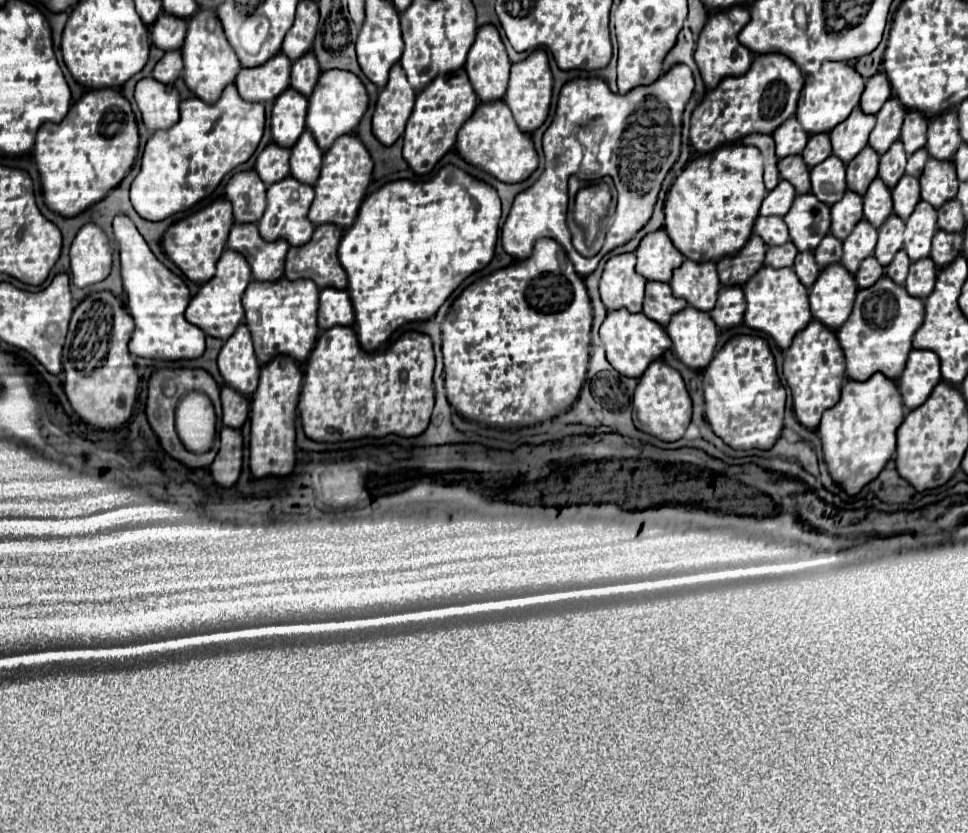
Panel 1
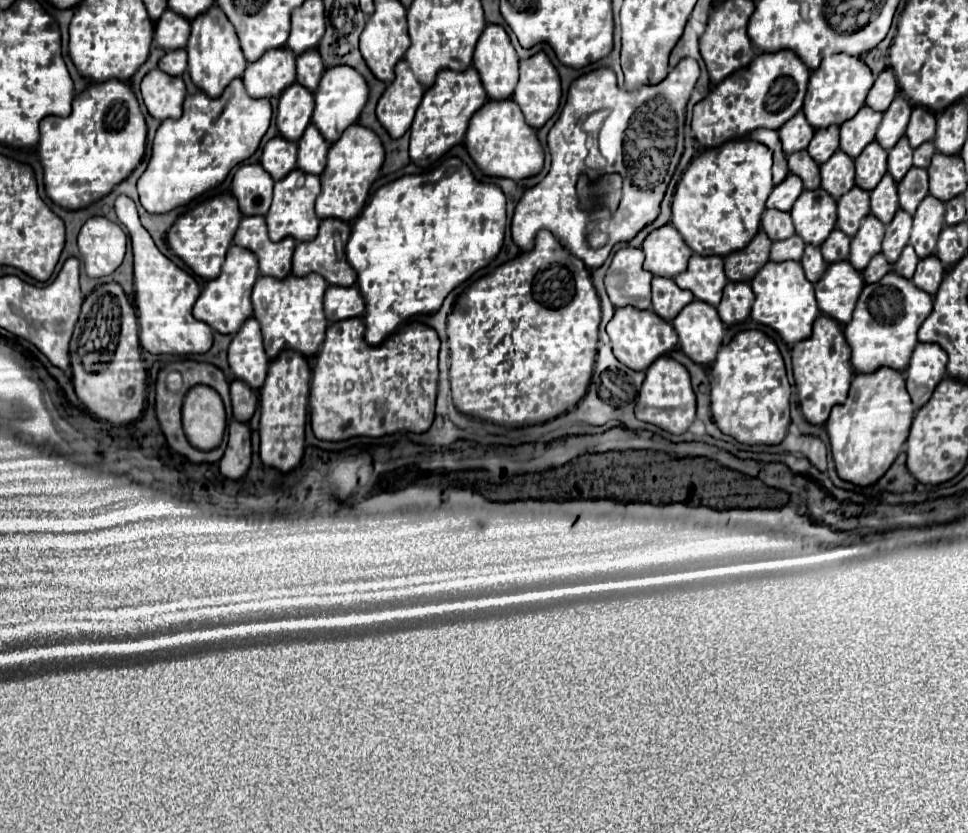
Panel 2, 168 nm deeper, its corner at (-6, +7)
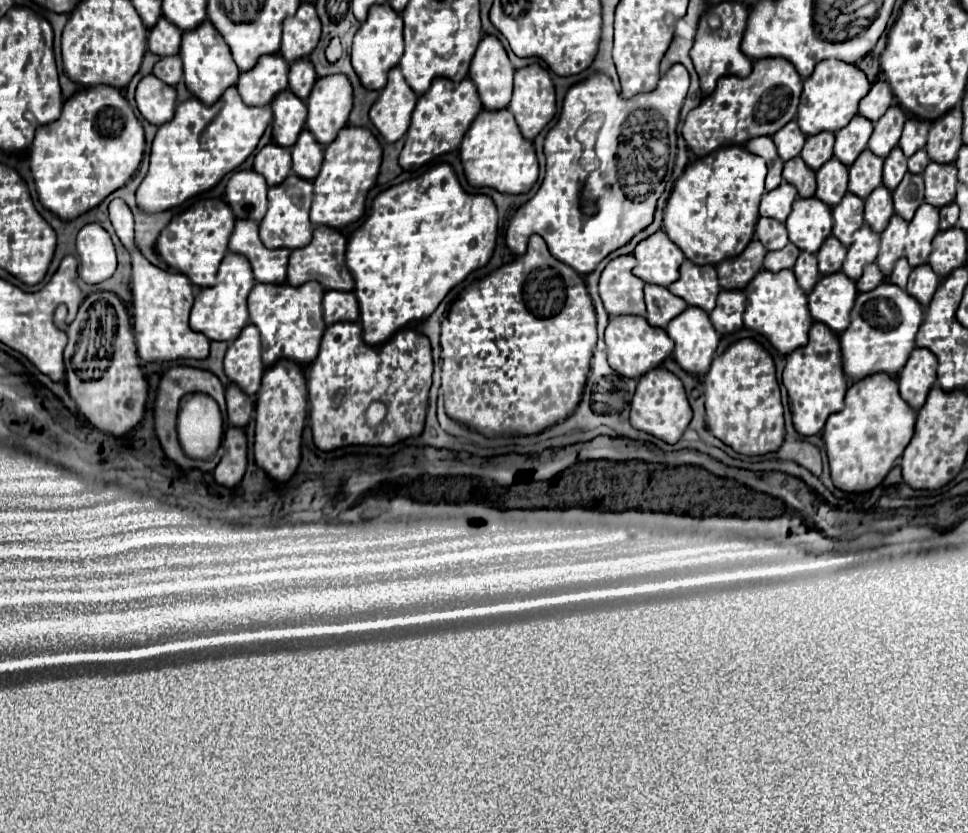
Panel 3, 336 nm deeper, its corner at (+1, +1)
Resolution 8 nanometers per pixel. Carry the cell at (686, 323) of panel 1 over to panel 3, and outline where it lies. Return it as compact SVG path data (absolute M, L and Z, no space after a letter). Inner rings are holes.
M688 306L668 324L666 332L676 344L674 360L680 368L694 376L706 374L720 342L708 314L702 308Z

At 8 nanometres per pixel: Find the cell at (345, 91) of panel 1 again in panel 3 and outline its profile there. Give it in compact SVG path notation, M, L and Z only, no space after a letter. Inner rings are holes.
M344 74L318 78L306 106L306 128L320 144L328 146L338 130L348 124L348 114L352 110L352 86L348 78L344 78Z

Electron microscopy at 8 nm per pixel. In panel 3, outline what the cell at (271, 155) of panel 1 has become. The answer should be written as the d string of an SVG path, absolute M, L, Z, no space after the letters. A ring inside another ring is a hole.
M278 144L264 146L254 158L254 170L266 178L268 186L280 184L292 170L290 148L282 148Z

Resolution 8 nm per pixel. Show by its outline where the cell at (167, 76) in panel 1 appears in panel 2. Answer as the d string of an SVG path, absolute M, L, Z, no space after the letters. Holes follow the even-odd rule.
M169 50L159 60L159 68L171 76L181 76L187 68L187 52L185 50Z

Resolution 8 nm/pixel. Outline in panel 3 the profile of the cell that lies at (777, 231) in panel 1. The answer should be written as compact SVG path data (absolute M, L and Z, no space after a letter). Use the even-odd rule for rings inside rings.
M760 218L758 220L756 238L764 244L766 250L780 250L790 242L786 226L782 222L772 220L772 218Z

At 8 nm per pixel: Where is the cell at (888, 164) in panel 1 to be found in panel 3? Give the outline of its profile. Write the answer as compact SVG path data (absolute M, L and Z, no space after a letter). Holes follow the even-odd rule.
M894 148L890 156L884 160L884 186L892 192L900 184L906 172L908 172L906 156L902 154L900 148Z

